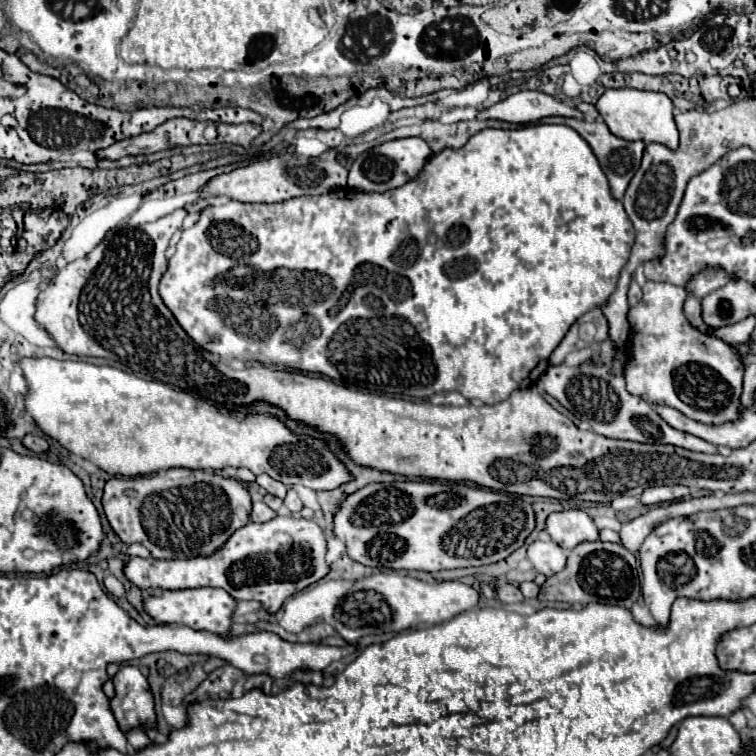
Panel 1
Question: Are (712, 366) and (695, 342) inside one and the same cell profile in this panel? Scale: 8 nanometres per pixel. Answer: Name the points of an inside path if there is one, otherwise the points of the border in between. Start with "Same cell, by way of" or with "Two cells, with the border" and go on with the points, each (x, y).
Same cell, by way of (703, 357)

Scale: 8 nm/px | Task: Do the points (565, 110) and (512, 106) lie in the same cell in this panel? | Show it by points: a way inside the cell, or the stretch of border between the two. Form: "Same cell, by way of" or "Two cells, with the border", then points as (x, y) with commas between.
Same cell, by way of (538, 110)

